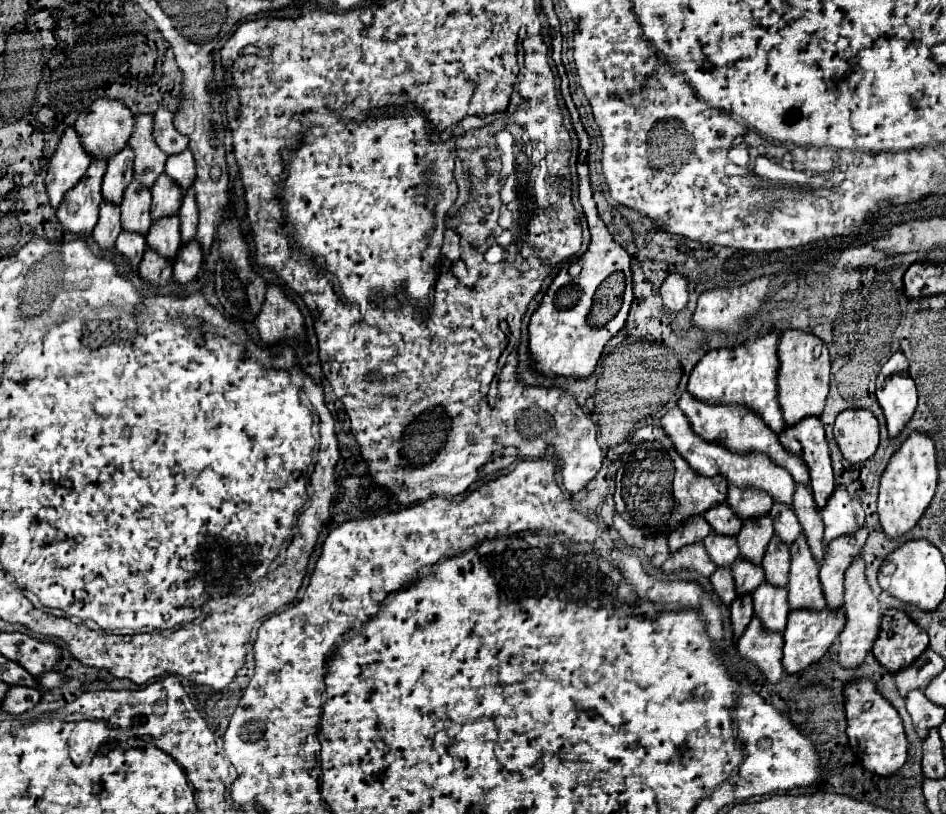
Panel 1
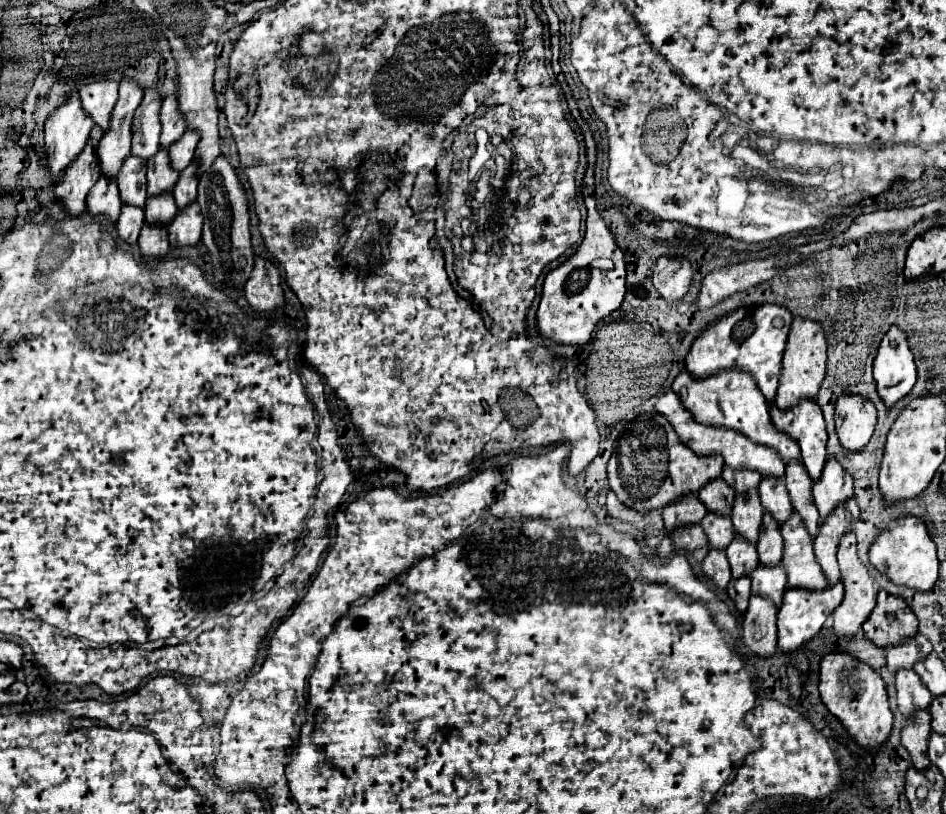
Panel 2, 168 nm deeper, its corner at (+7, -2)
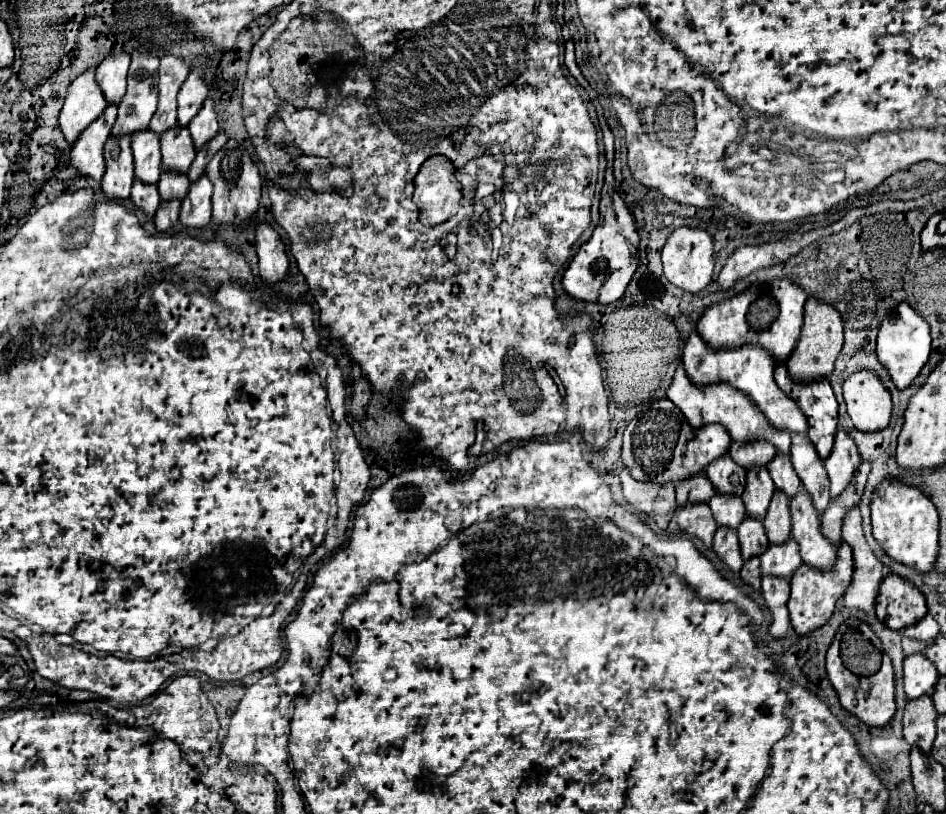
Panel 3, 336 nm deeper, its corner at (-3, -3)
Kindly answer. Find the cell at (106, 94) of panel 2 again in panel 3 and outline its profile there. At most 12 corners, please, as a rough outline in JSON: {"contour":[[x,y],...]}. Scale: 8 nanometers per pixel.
{"contour":[[111,53],[97,67],[97,83],[109,103],[127,87],[131,55]]}

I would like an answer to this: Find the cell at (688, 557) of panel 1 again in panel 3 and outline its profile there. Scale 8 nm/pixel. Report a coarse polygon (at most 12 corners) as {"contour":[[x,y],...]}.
{"contour":[[707,503],[677,505],[679,529],[713,543],[717,523]]}

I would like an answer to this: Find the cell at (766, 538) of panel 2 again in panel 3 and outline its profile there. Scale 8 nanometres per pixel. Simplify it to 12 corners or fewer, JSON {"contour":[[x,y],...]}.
{"contour":[[775,491],[763,519],[769,543],[791,535],[789,497]]}

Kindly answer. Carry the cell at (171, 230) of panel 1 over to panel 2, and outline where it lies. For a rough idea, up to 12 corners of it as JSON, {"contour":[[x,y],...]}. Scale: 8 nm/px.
{"contour":[[173,194],[147,198],[145,222],[169,226],[177,216]]}

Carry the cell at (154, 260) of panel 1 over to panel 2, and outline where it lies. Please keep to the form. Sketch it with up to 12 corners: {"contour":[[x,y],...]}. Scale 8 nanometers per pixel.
{"contour":[[145,224],[139,236],[143,258],[169,252],[167,230]]}

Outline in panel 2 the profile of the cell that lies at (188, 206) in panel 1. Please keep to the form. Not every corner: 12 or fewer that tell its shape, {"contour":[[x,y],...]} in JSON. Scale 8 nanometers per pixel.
{"contour":[[193,162],[179,174],[173,198],[185,210],[197,198]]}

